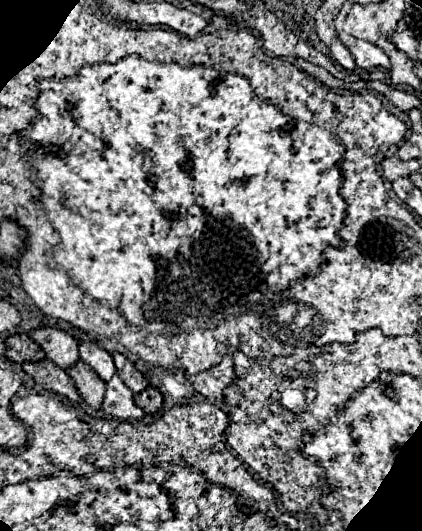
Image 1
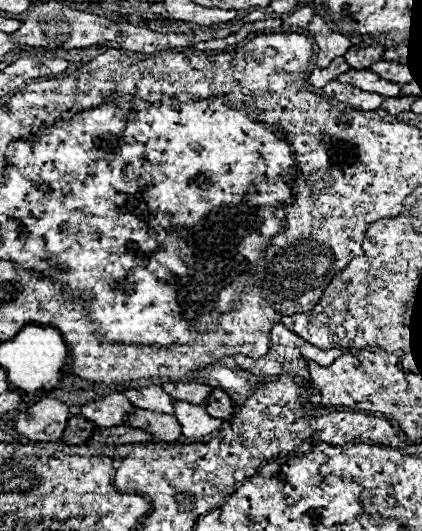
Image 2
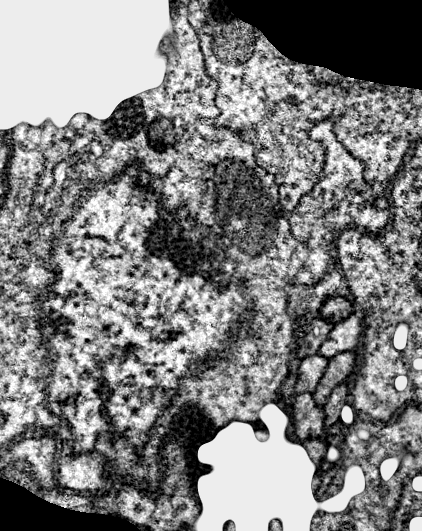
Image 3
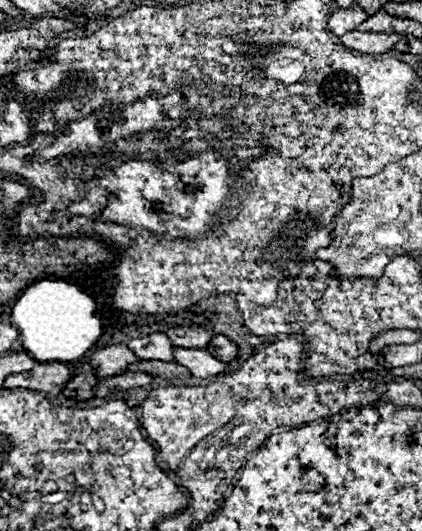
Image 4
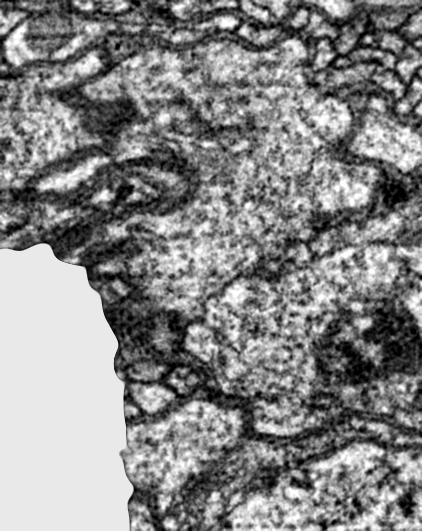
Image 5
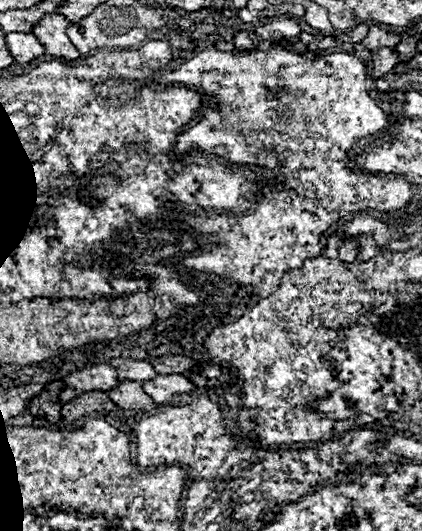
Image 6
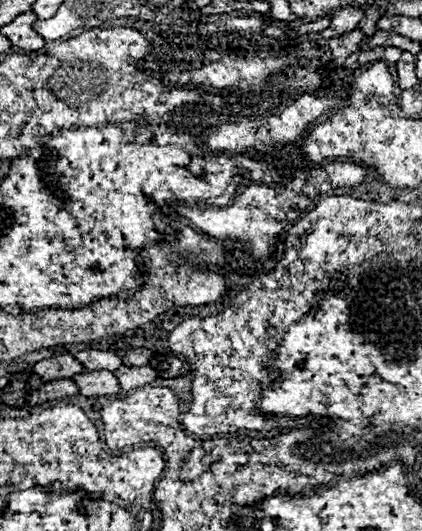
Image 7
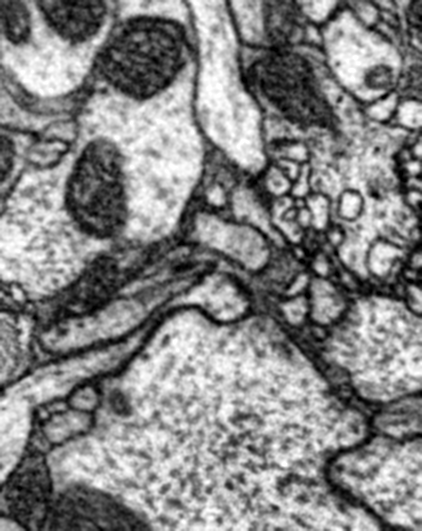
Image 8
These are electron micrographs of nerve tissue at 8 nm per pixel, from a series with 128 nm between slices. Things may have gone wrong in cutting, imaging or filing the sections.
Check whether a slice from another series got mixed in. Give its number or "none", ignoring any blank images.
8

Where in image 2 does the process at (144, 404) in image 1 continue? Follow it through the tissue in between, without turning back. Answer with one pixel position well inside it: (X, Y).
(221, 406)

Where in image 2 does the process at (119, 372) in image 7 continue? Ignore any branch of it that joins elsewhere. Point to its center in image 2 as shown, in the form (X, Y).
(195, 423)

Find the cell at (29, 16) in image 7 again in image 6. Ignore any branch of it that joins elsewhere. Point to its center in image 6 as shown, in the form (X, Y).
(52, 30)

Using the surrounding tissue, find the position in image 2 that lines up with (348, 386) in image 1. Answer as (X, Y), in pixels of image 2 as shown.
(391, 297)

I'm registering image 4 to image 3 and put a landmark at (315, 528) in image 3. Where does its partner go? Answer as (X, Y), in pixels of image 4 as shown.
(20, 410)

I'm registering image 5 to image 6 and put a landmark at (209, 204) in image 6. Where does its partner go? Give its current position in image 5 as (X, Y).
(164, 204)

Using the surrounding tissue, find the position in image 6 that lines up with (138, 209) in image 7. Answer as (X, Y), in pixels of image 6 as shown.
(172, 216)

